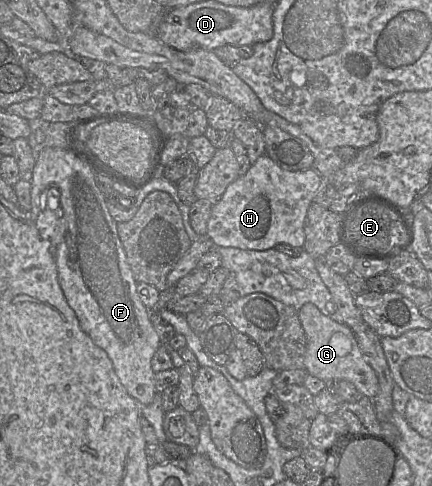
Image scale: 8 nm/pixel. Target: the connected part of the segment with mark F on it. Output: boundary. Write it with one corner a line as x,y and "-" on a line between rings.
47,147
36,157
30,184
29,216
40,236
51,244
61,289
76,314
80,328
107,353
126,392
138,403
150,404
158,390
151,360
161,341
150,321
150,310
137,294
137,282
118,236
117,222
108,211
104,196
97,186
96,175
86,163
65,148

